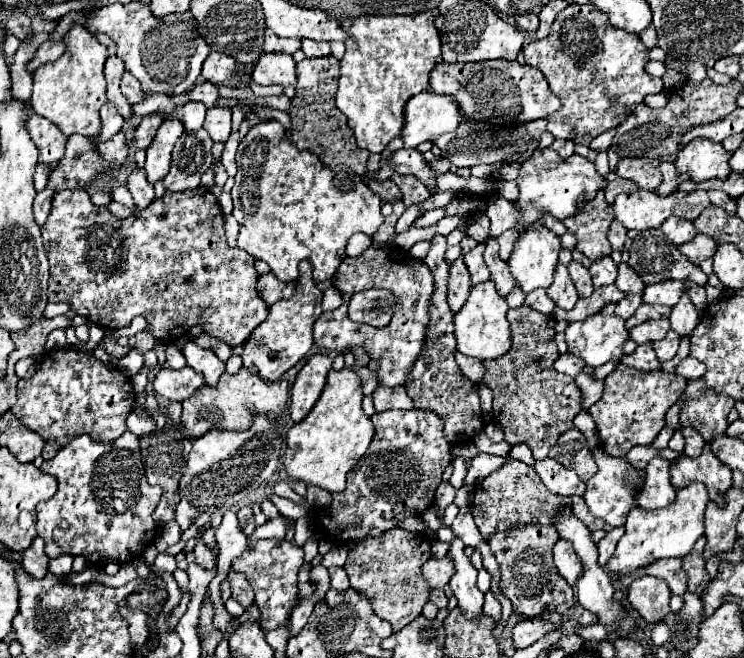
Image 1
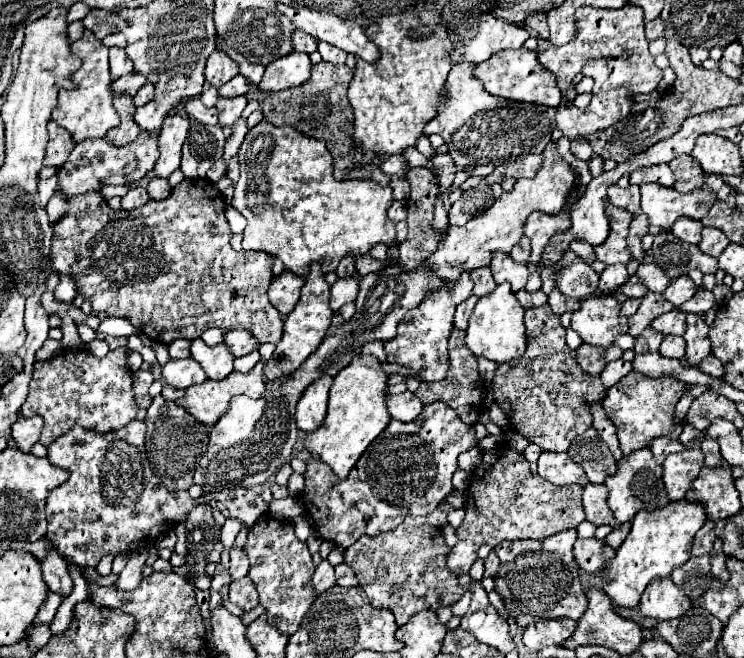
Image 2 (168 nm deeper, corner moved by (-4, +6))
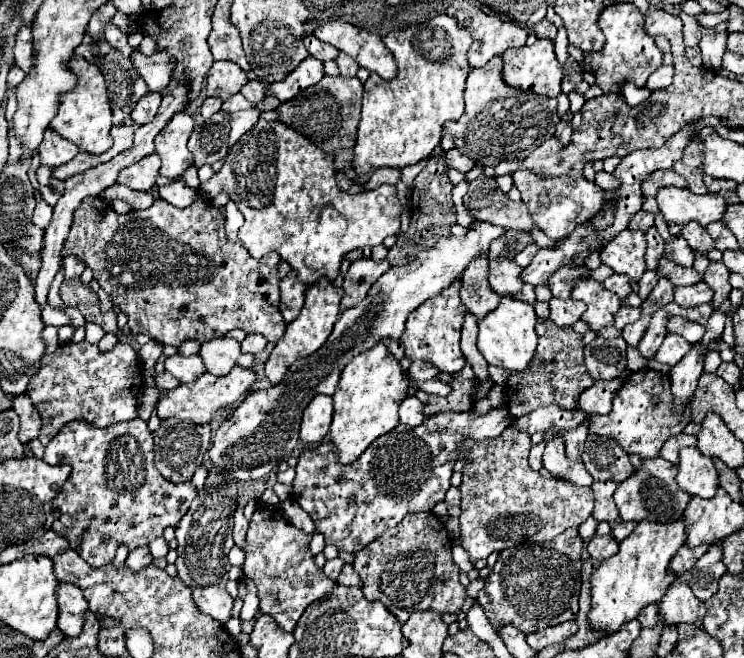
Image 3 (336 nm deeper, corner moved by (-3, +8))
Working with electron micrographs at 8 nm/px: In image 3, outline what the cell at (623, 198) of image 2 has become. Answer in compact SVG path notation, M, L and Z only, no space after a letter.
M640 210L634 218L632 218L632 222L630 222L630 230L642 230L642 232L646 232L646 230L650 230L654 226L654 216L650 214L650 212L644 212L644 210Z

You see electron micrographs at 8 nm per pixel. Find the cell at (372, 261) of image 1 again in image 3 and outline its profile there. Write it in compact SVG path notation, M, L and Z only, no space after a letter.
M460 280L452 284L452 288L446 288L438 297L426 300L418 310L414 310L408 316L406 330L402 334L402 344L406 348L406 356L410 360L428 360L438 370L456 374L466 364L464 354L460 350L460 330L462 330L462 318L466 316L464 308L458 308L460 302Z

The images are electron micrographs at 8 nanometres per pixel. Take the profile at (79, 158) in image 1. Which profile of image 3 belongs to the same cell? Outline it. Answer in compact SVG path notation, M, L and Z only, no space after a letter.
M150 154L146 158L142 158L140 162L136 162L130 168L124 168L118 176L118 184L124 184L132 190L140 190L140 192L150 192L156 186L156 178L160 172L160 158L156 154Z

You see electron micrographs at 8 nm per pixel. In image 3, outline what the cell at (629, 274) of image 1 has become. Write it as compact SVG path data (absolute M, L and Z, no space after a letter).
M666 258L660 260L658 274L666 274L674 286L692 286L702 282L702 274L698 274L694 268L682 268Z

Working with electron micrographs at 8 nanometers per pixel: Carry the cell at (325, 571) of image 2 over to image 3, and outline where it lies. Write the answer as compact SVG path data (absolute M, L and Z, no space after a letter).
M334 558L334 560L328 560L322 570L324 570L324 574L326 574L328 578L336 580L338 574L340 574L340 570L342 570L342 566L344 566L344 560L342 560L342 558Z

